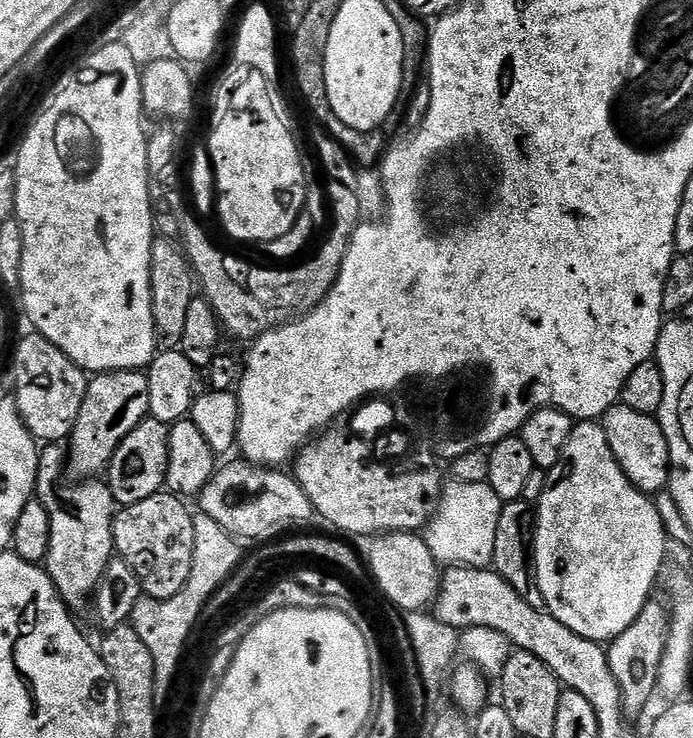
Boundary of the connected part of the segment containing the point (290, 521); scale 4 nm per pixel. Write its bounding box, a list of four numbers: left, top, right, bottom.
[198,462,314,542]

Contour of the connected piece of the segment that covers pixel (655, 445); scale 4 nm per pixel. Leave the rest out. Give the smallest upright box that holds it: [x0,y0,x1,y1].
[602,406,674,494]

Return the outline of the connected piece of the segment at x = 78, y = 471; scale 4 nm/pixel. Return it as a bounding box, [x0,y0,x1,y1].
[66,371,150,478]

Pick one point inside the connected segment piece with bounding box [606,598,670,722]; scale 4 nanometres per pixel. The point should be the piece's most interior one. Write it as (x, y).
(635, 656)

